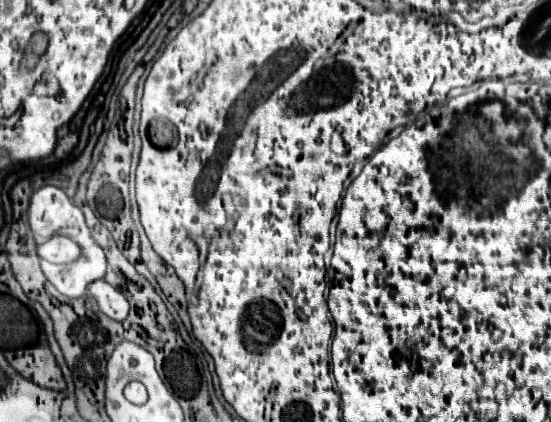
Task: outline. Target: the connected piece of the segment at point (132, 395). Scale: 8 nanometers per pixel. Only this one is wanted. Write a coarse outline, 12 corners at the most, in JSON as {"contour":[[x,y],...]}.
{"contour":[[128,382],[126,400],[146,404],[148,390],[142,382]]}

